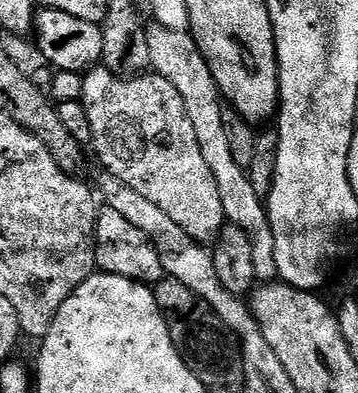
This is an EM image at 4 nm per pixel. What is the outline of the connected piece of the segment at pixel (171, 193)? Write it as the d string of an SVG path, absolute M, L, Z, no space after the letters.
M94 67L83 76L83 95L80 100L87 111L87 119L91 119L91 135L93 136L91 149L92 152L97 152L97 157L101 160L100 168L106 173L115 175L115 179L123 179L123 183L127 183L127 187L139 191L139 195L144 195L150 203L156 203L170 219L175 219L175 223L179 223L179 227L183 227L183 231L187 231L187 235L191 235L191 239L202 243L216 242L221 230L227 224L223 202L219 200L219 187L215 187L215 175L211 175L211 167L207 167L207 162L203 160L203 151L199 151L199 142L195 139L195 130L191 127L191 119L187 115L187 107L183 107L183 99L179 95L179 91L175 91L175 87L171 87L171 83L167 83L167 79L163 79L152 71L136 77L120 77L112 73L110 69Z

